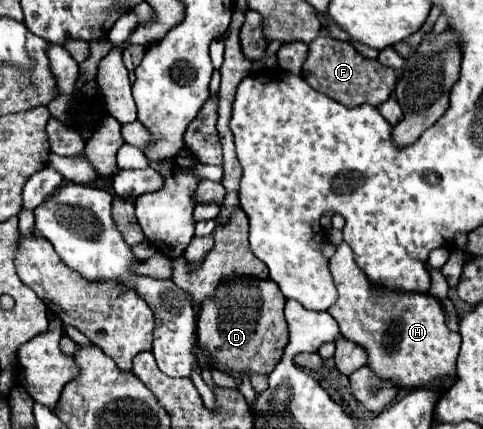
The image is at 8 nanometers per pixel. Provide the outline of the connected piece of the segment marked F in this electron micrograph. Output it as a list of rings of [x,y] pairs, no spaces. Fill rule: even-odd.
[[[324,35],[316,37],[308,45],[308,57],[302,67],[302,77],[316,91],[336,99],[338,103],[342,103],[346,107],[356,107],[362,103],[376,107],[390,97],[390,93],[396,85],[396,71],[394,69],[384,67],[378,61],[364,59],[362,55],[356,53],[352,43],[348,43],[348,41],[338,41],[338,39],[324,37]]]

